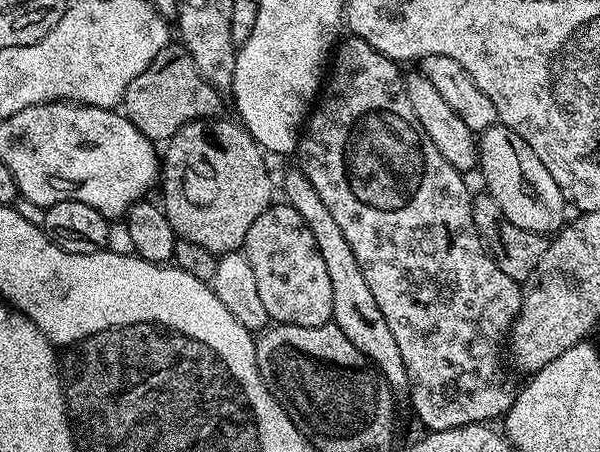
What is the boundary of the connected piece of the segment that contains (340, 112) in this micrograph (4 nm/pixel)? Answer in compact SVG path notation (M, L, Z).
M349 34L336 45L331 56L331 67L327 72L327 79L323 84L323 91L304 125L303 131L297 141L296 159L299 158L299 167L307 174L311 186L315 186L315 194L323 198L327 210L335 217L339 230L343 230L343 238L347 238L351 250L355 253L355 262L359 262L359 270L363 270L363 278L367 278L367 286L379 305L379 314L387 321L391 334L395 334L395 342L399 345L399 355L403 358L403 366L407 370L407 393L413 403L413 412L421 419L421 424L429 432L442 432L468 424L483 424L493 422L493 419L504 417L511 410L519 391L518 381L513 381L505 373L501 365L501 356L497 351L503 348L507 337L517 321L521 312L522 285L516 280L507 278L503 270L499 270L496 260L489 255L485 243L479 238L473 221L473 196L465 185L466 177L457 172L435 150L435 142L427 138L427 130L415 118L415 110L411 110L411 102L407 99L405 89L405 76L400 72L398 61L388 60L375 46L363 42L363 38Z

